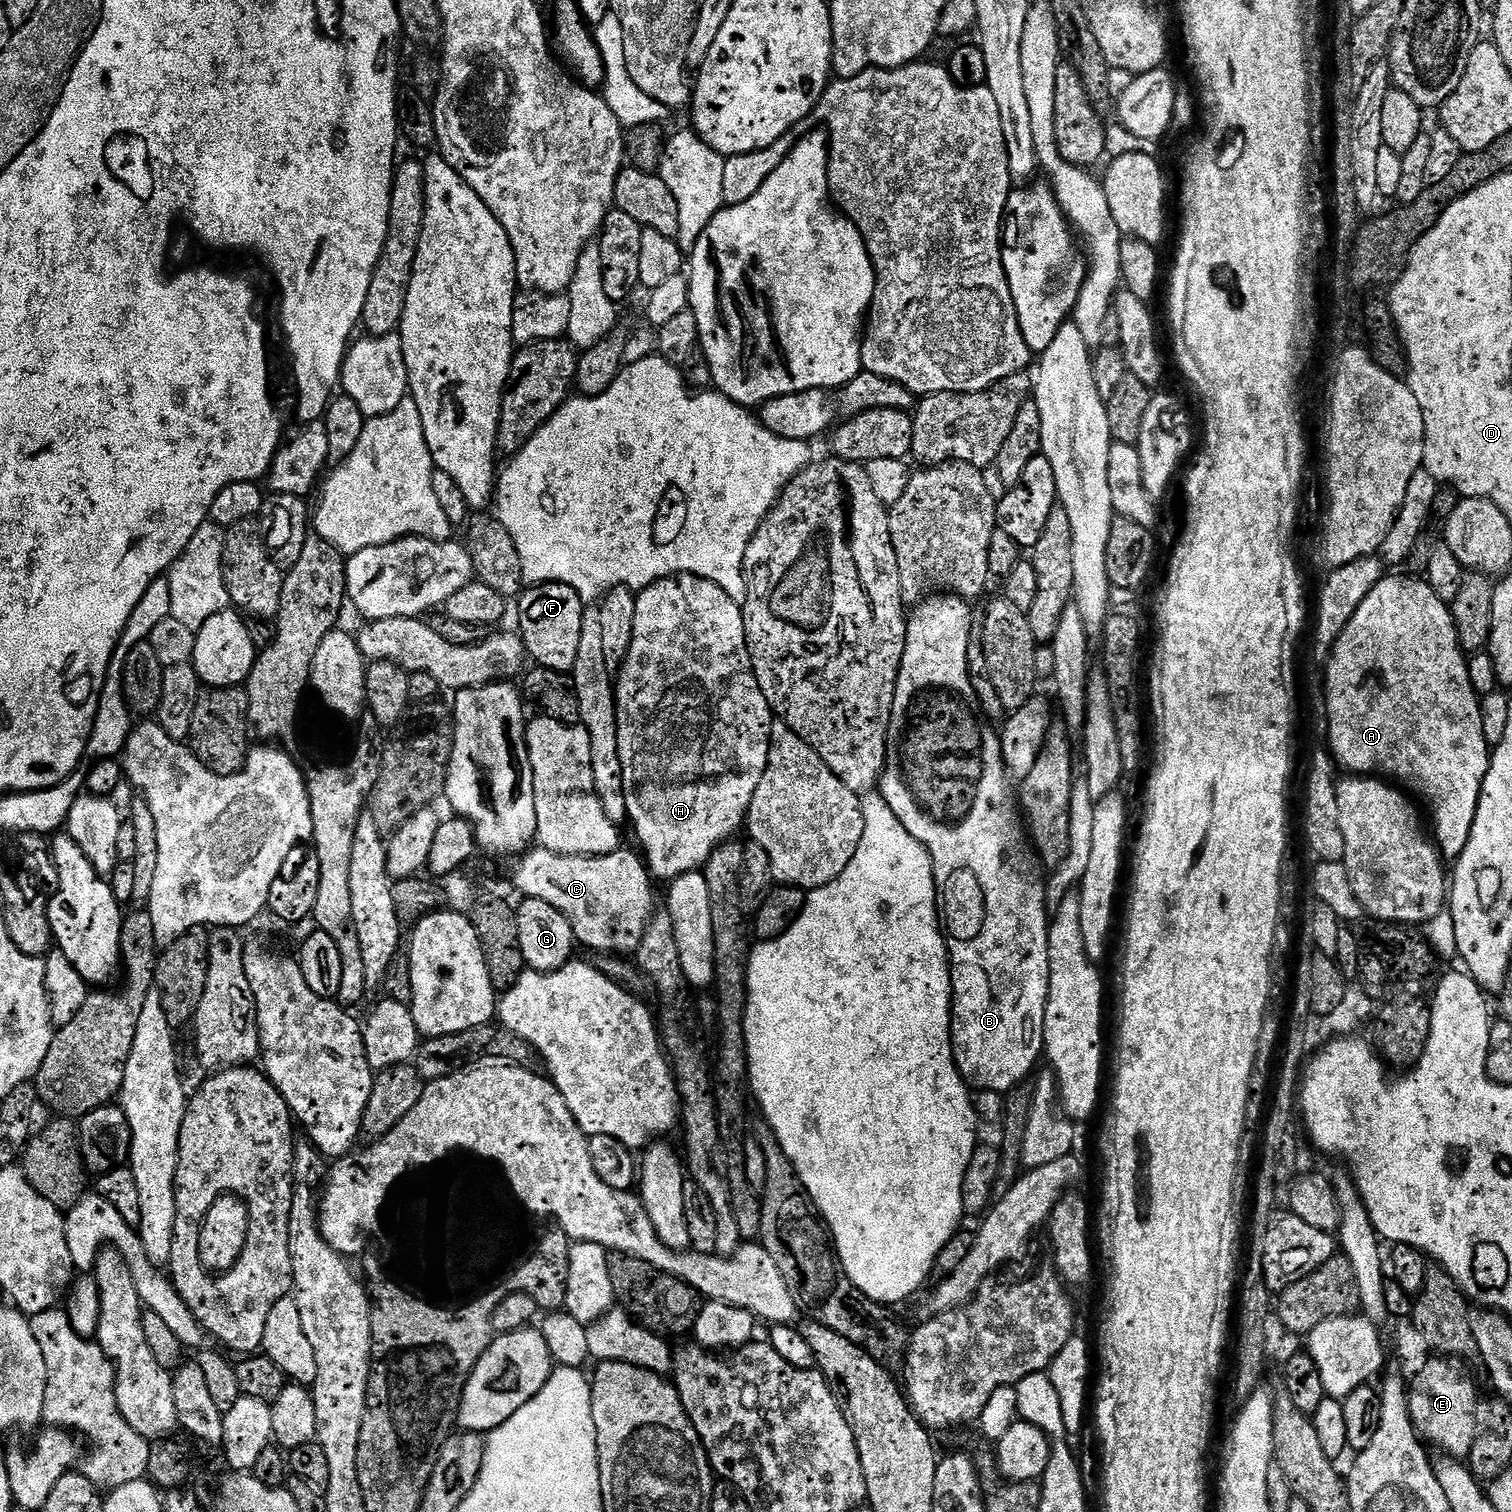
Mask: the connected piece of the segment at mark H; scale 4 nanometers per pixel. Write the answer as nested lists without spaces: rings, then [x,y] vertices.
[[[685,572],[654,582],[649,588],[639,589],[634,614],[634,642],[630,642],[630,650],[615,677],[614,687],[616,689],[618,758],[622,758],[626,810],[630,825],[632,824],[637,838],[640,839],[639,847],[642,849],[648,871],[657,881],[664,880],[663,882],[677,880],[682,874],[699,872],[710,858],[710,854],[714,854],[717,846],[729,843],[735,837],[732,835],[739,828],[741,831],[745,827],[750,802],[754,798],[754,790],[758,790],[758,782],[762,782],[762,774],[766,774],[766,762],[770,758],[774,713],[752,668],[741,605],[736,604],[734,598],[730,598],[730,594],[726,594],[726,590],[722,590],[714,582]]]

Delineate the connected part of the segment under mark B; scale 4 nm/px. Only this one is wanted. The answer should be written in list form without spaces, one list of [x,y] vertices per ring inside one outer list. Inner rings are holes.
[[[933,594],[920,601],[911,609],[910,615],[907,617],[908,633],[906,634],[906,650],[902,654],[902,662],[900,663],[900,673],[898,674],[898,682],[896,683],[896,693],[894,694],[894,710],[892,711],[892,721],[888,727],[888,757],[884,763],[884,774],[880,777],[878,791],[881,796],[886,798],[886,802],[890,806],[890,810],[894,810],[894,814],[898,814],[898,822],[902,822],[902,826],[906,826],[906,830],[910,830],[910,834],[914,834],[914,838],[918,838],[918,842],[924,844],[924,849],[932,856],[932,869],[934,870],[934,878],[936,879],[936,898],[940,910],[940,918],[942,921],[942,931],[946,937],[948,945],[948,963],[952,965],[952,1053],[956,1059],[956,1069],[964,1077],[969,1085],[975,1086],[977,1089],[986,1092],[999,1092],[1007,1094],[1011,1090],[1019,1088],[1033,1075],[1035,1066],[1039,1060],[1042,1060],[1044,1051],[1044,1019],[1046,1018],[1046,1002],[1048,1001],[1048,987],[1050,986],[1050,954],[1048,953],[1048,925],[1050,923],[1050,905],[1048,903],[1048,890],[1046,887],[1045,873],[1040,873],[1042,869],[1042,861],[1036,855],[1033,845],[1029,843],[1030,837],[1026,831],[1026,821],[1020,811],[1017,797],[1014,795],[1013,785],[1010,783],[1010,777],[1007,768],[1004,767],[1004,755],[1002,754],[1002,746],[1000,745],[1000,732],[997,729],[983,728],[980,725],[981,717],[978,715],[977,705],[974,703],[974,695],[971,686],[971,676],[968,673],[967,664],[967,648],[971,642],[974,633],[972,627],[972,612],[968,609],[969,601],[960,596],[951,594]]]

